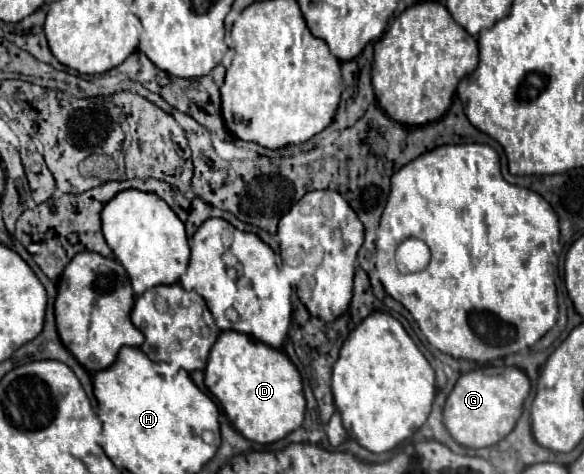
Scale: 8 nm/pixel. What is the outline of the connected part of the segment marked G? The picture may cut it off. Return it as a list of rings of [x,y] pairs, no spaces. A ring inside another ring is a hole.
[[[484,366],[462,374],[444,404],[444,426],[450,436],[470,448],[484,448],[498,444],[512,432],[522,414],[524,400],[530,394],[530,380],[520,368]]]

